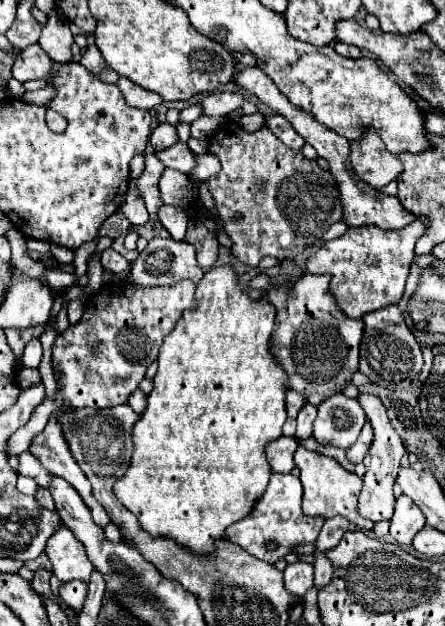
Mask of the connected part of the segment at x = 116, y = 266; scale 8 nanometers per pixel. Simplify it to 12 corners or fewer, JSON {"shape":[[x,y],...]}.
{"shape":[[113,249],[99,253],[105,271],[129,275],[131,265]]}

